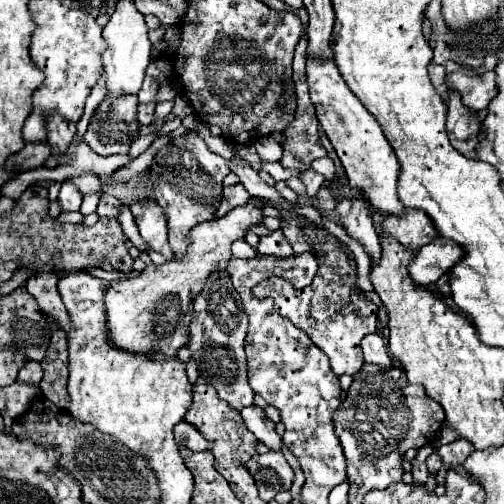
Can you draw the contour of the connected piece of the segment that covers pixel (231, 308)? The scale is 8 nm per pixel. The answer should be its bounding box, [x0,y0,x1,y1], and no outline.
[188,270,254,412]

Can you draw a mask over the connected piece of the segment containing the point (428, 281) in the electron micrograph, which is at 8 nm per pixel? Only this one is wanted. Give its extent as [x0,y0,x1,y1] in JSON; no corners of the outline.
[408,238,460,286]

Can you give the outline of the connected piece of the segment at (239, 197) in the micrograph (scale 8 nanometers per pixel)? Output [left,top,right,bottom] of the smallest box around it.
[214,184,250,218]

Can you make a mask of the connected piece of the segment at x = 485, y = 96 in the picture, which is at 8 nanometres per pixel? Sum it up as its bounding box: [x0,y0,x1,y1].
[446,68,498,112]

